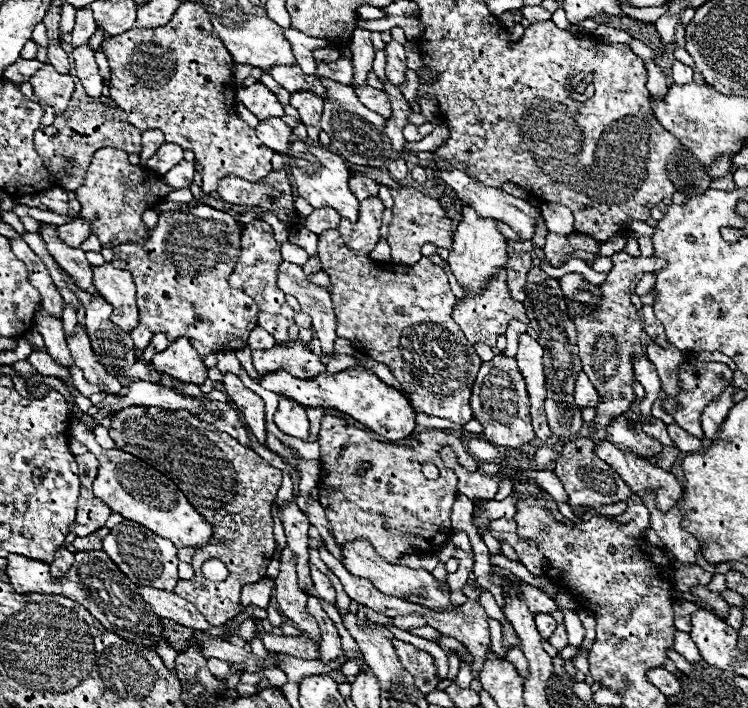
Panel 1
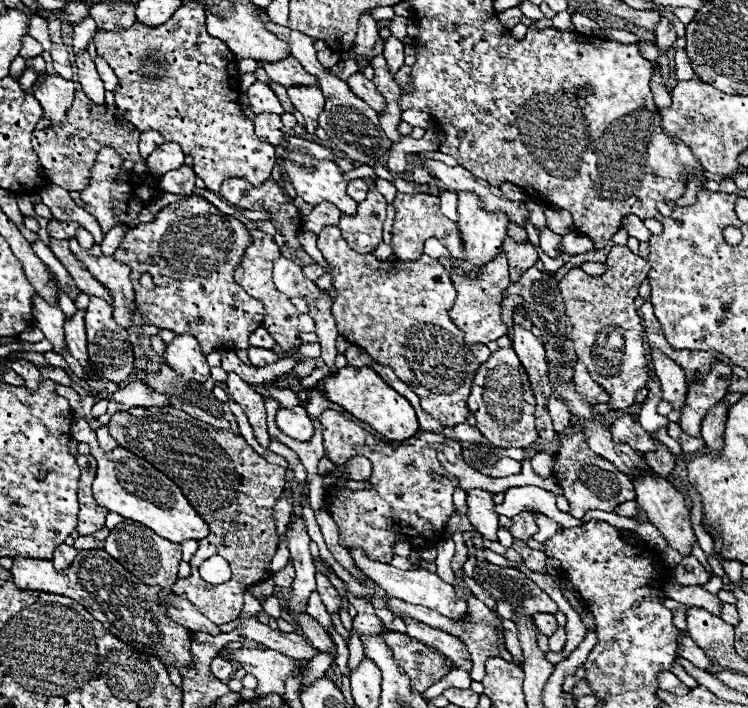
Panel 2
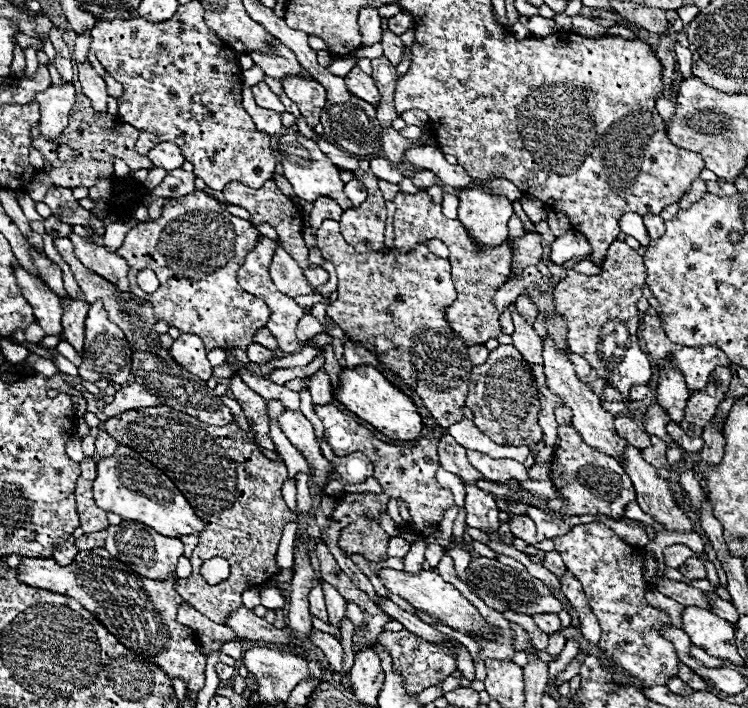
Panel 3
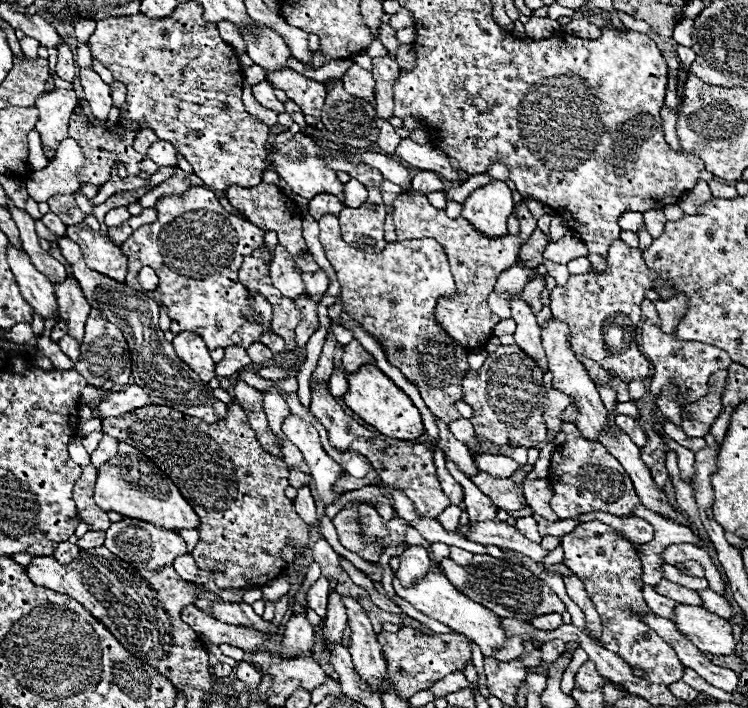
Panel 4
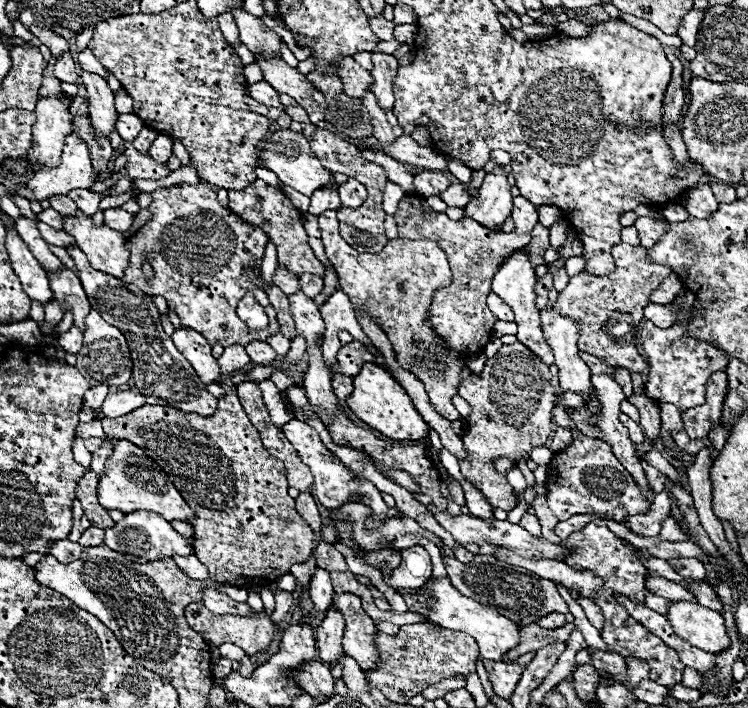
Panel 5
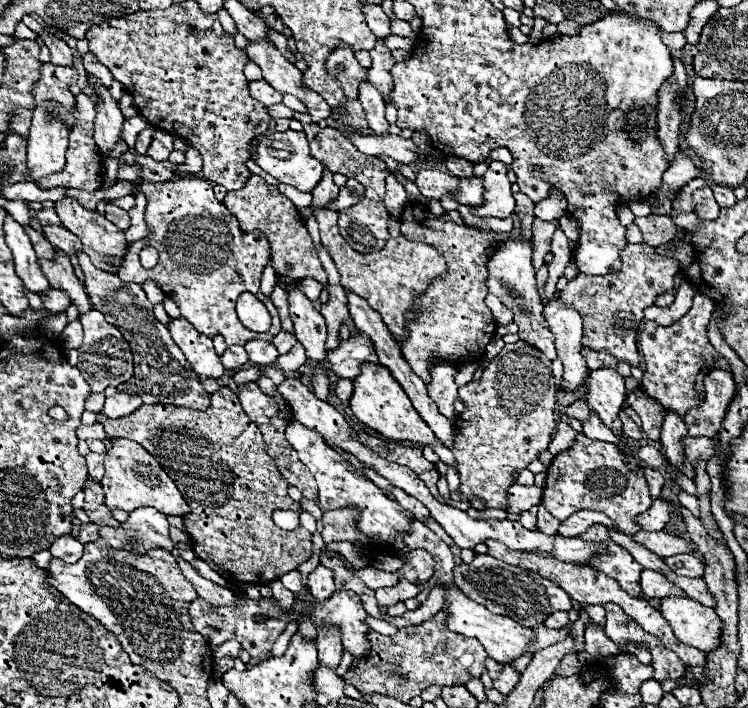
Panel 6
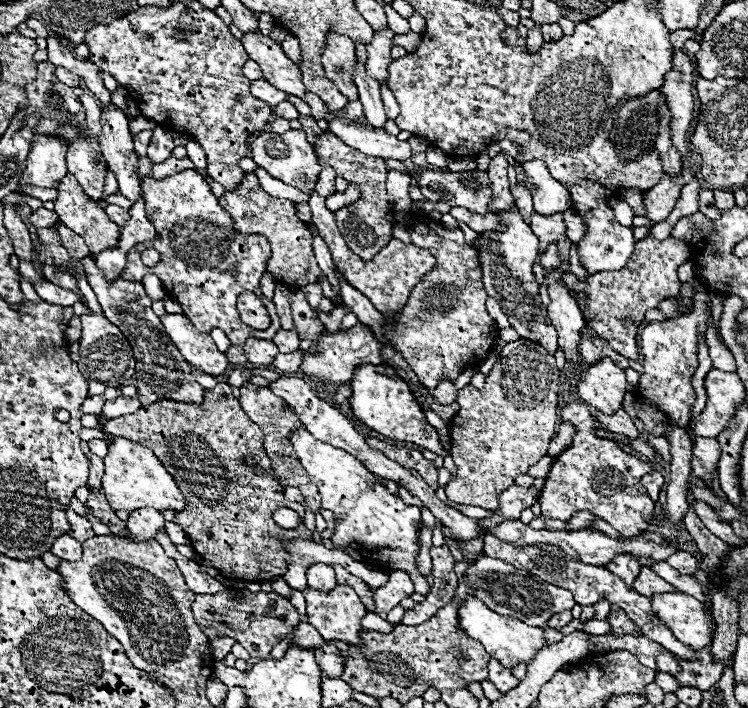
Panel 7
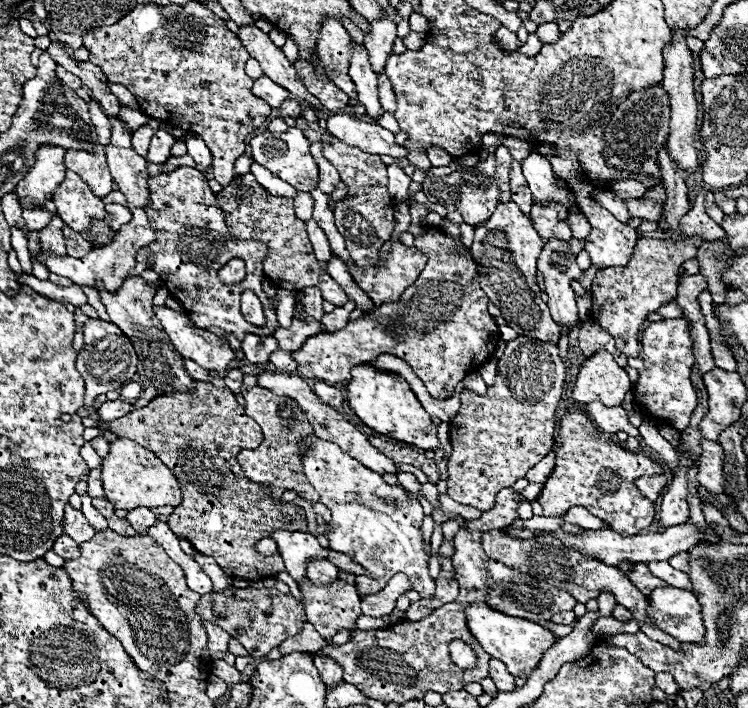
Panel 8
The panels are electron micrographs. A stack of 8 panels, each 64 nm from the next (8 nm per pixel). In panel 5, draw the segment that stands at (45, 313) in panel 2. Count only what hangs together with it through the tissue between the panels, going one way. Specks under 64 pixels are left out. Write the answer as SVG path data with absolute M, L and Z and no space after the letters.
M14 226L6 228L6 250L10 254L12 268L24 286L24 292L32 300L38 300L40 304L50 302L52 290L48 284L46 272L42 270L38 260L32 256L32 252L28 250L26 242L20 238L20 234Z

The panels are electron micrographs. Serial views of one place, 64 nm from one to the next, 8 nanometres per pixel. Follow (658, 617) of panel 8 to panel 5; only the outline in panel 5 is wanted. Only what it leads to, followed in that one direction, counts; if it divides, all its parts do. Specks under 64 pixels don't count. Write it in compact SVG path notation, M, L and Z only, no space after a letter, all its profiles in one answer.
M676 600L670 602L666 616L672 622L676 636L704 652L716 654L722 648L730 646L724 618L716 610L710 610L696 602Z

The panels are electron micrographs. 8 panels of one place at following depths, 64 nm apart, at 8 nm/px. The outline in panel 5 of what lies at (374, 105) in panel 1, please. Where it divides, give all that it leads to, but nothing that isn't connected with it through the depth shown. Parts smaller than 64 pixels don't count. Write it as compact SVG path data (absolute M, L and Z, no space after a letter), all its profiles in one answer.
M340 56L334 62L330 62L338 70L338 78L344 84L344 92L352 98L362 98L364 92L372 86L372 76L368 70L364 70L352 56Z

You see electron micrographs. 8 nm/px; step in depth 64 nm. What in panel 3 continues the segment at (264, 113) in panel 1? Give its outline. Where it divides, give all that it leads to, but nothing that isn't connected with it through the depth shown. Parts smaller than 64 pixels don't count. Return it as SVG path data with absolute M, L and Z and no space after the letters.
M258 82L256 86L252 86L252 94L254 94L254 100L258 106L262 108L268 108L268 110L274 110L278 114L284 112L284 104L280 102L280 98L266 86L266 82Z

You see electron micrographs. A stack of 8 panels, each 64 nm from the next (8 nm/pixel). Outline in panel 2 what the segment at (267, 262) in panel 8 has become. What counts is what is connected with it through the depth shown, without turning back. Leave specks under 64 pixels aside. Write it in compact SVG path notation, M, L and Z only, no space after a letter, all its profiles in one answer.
M232 178L226 180L220 188L220 194L226 202L240 206L244 210L266 210L270 212L270 222L276 230L286 238L286 246L290 250L304 250L298 242L298 230L302 226L302 216L292 204L292 198L284 194L282 186L272 178L262 186L252 186L246 180Z

